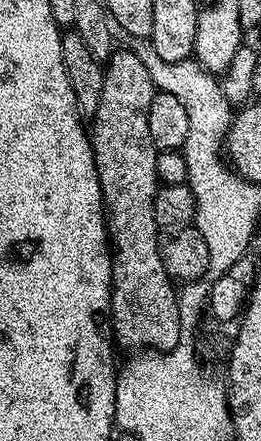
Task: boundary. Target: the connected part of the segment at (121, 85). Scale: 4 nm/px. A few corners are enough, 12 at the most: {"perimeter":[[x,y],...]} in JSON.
{"perimeter":[[131,47],[90,120],[112,249],[110,332],[180,344],[154,218],[157,88]]}

